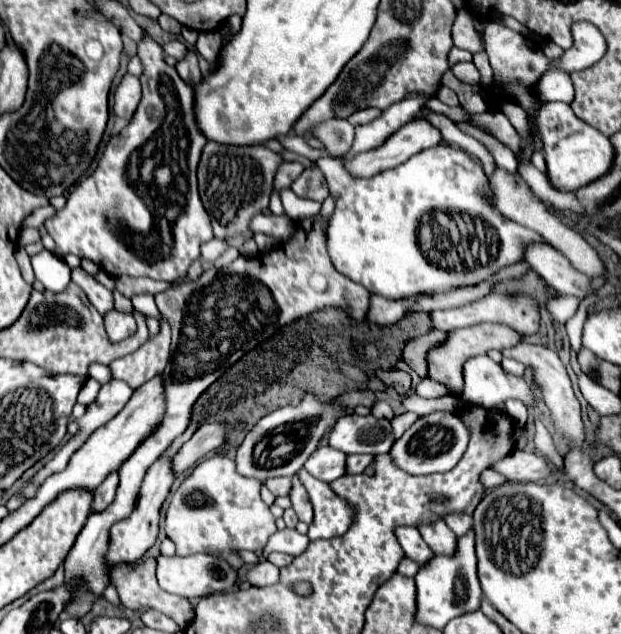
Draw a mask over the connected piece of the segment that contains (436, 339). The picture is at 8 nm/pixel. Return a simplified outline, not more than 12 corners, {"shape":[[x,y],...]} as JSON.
{"shape":[[433,330],[405,346],[403,360],[421,378],[427,376],[427,352],[447,340]]}

